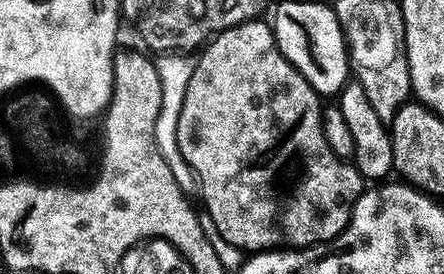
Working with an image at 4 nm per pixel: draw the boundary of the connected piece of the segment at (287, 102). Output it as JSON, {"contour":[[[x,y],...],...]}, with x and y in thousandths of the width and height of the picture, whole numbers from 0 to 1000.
{"contour":[[[588,77],[541,80],[534,95],[500,109],[450,186],[453,215],[448,208],[441,215],[430,292],[421,307],[421,336],[412,350],[412,409],[403,409],[399,471],[403,555],[444,646],[448,712],[453,708],[455,730],[462,734],[459,777],[475,788],[484,828],[516,894],[529,894],[550,920],[685,905],[712,898],[716,883],[741,883],[773,847],[773,832],[786,814],[786,796],[795,781],[795,752],[809,730],[813,697],[827,679],[824,653],[813,646],[813,631],[804,624],[793,588],[755,569],[755,555],[745,555],[745,526],[736,526],[736,496],[727,496],[723,464],[725,361],[700,321],[696,296],[642,215],[637,190],[624,172],[613,91],[604,77]]]}

